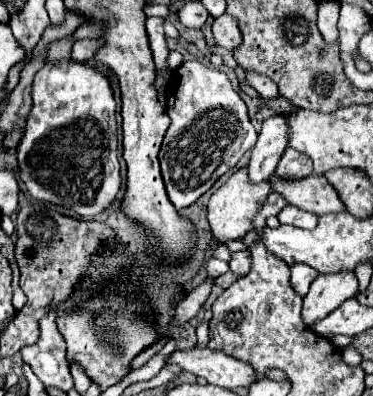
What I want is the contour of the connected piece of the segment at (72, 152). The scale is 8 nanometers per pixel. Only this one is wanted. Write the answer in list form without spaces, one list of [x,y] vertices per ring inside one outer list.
[[[76,60],[48,62],[38,70],[32,82],[32,110],[26,118],[22,140],[16,146],[20,180],[34,200],[64,206],[80,218],[94,218],[108,212],[120,192],[116,144],[116,102],[104,74]]]

